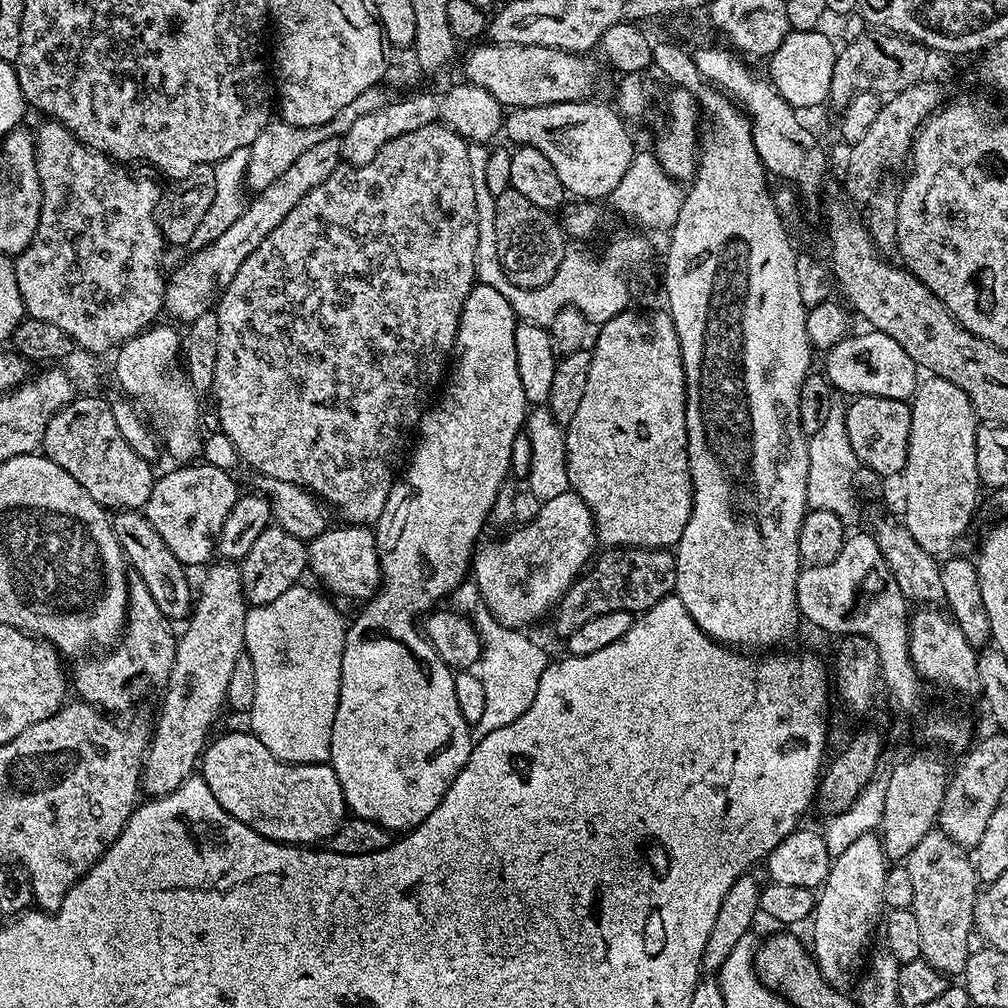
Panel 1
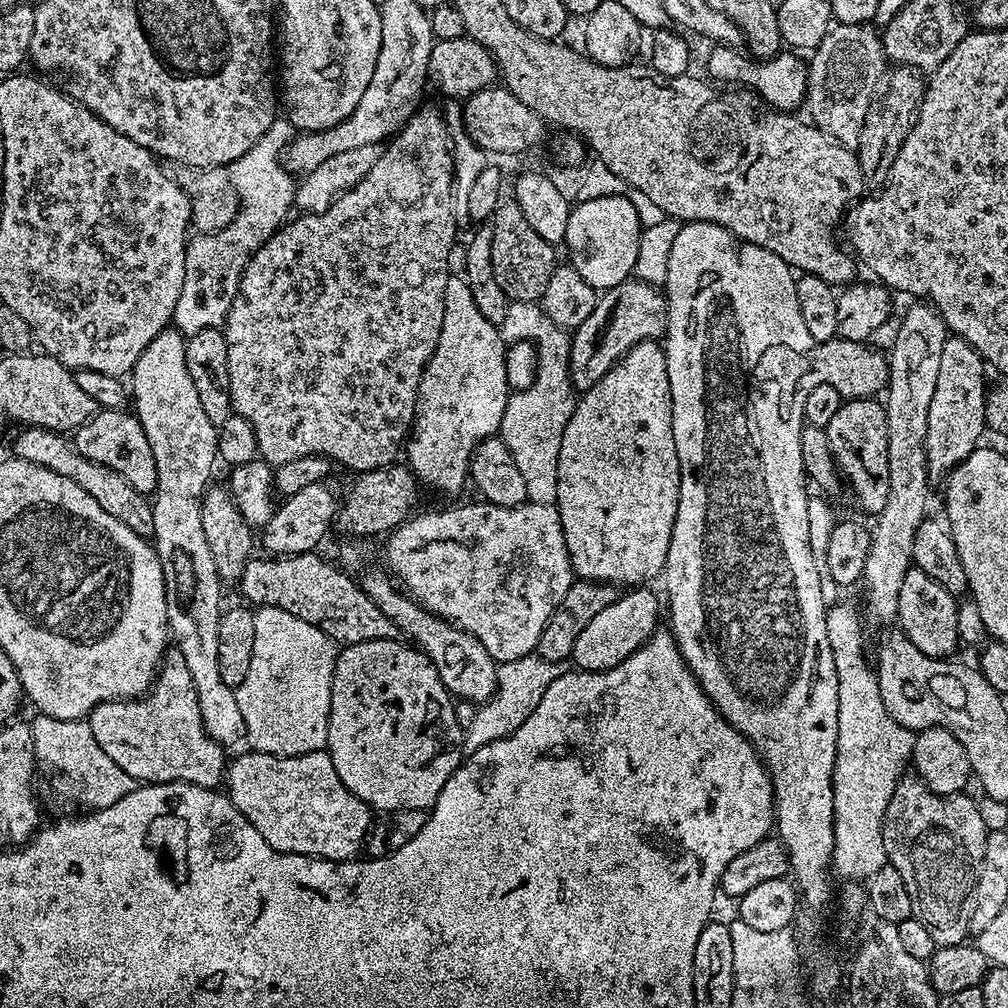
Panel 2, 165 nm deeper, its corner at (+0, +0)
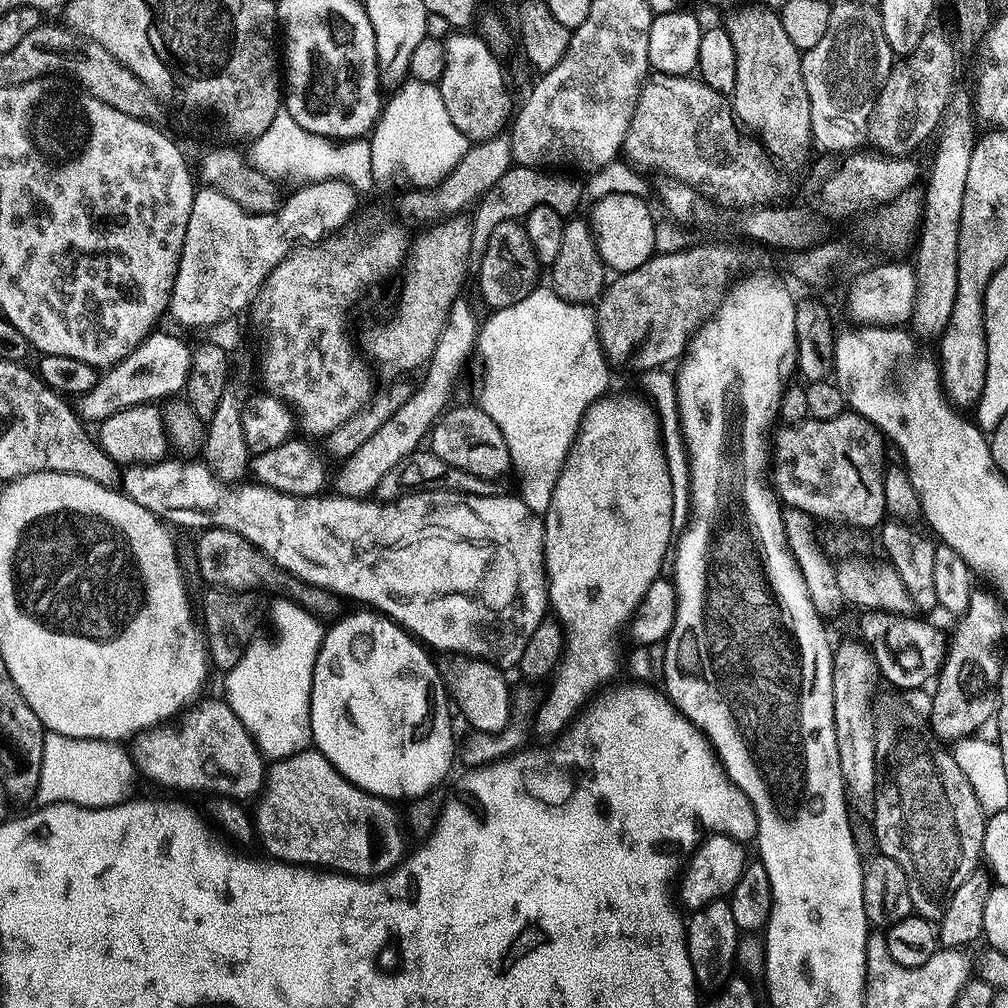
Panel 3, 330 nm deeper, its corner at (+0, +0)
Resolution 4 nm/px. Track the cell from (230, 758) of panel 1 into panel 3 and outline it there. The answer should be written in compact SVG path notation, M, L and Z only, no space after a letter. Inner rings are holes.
M305 750L296 752L292 756L288 756L284 760L273 760L267 765L264 774L264 784L258 793L256 804L256 828L254 824L254 832L260 835L260 844L265 848L267 855L277 862L286 864L298 864L301 866L323 866L325 869L333 872L339 872L345 876L358 876L361 878L380 878L392 871L406 855L406 847L404 848L405 835L402 833L402 824L398 819L398 812L395 812L393 805L387 800L383 800L380 796L370 794L366 790L362 790L345 778L342 773L331 764L326 757L315 750Z

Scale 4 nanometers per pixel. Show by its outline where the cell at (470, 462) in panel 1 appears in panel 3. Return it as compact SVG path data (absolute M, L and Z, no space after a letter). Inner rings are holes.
M372 610L358 611L360 612L346 622L339 621L332 626L334 628L329 627L320 644L320 653L312 675L312 744L315 751L323 754L354 786L389 802L397 802L396 800L411 802L420 796L427 796L428 793L437 791L441 787L440 783L447 778L448 771L452 768L452 760L454 764L458 744L457 741L452 741L453 713L450 711L450 697L445 689L444 681L440 679L437 661L435 659L432 661L428 657L429 649L421 641L413 638L396 621L388 619L383 614L377 614Z

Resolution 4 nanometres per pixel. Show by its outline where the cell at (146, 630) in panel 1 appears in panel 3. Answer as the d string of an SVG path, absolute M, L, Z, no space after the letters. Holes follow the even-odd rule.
M189 706L179 713L178 718L171 722L161 722L151 728L145 728L143 731L135 733L131 737L130 757L133 765L141 777L144 776L148 780L153 780L156 784L161 784L164 788L177 788L180 792L217 792L220 796L233 796L236 800L244 800L247 796L255 797L259 793L264 784L264 774L266 771L266 760L254 741L251 734L246 730L246 726L242 726L242 722L234 714L234 710L227 706L221 708L196 708L197 706Z

